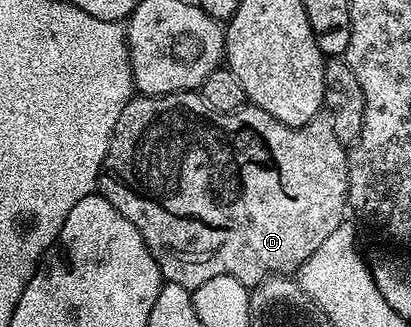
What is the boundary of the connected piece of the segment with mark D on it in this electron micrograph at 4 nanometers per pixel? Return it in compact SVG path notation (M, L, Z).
M193 90L168 92L162 96L137 94L125 103L115 122L110 148L105 161L101 163L101 174L97 177L96 191L103 198L107 198L107 202L111 202L111 206L115 206L115 210L119 210L119 214L123 214L123 218L127 218L127 222L135 226L135 230L139 230L159 266L162 277L168 283L192 290L203 286L203 282L211 282L211 278L230 276L252 290L270 276L289 276L296 273L303 266L303 262L307 262L307 258L311 258L311 254L315 254L315 250L319 250L323 241L346 219L349 202L348 169L349 154L346 145L341 144L339 138L335 138L335 129L331 127L331 118L327 114L318 114L311 118L311 122L292 128L271 118L267 110L252 106L240 108L238 112L216 112L214 108L207 107L203 98Z

